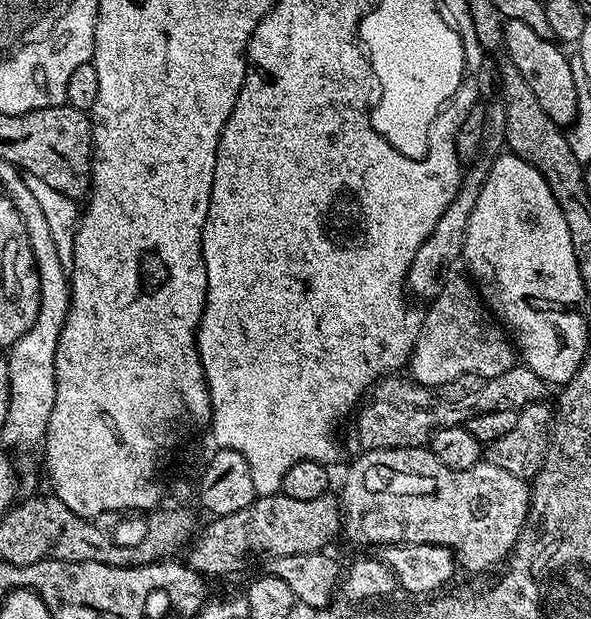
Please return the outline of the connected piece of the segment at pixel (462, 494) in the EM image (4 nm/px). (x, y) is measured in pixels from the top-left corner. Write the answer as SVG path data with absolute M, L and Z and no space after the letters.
M431 448L370 449L360 453L361 457L348 469L344 486L338 492L342 506L342 529L352 541L360 545L441 545L452 550L459 568L468 573L480 573L491 565L505 560L528 514L530 485L502 467L494 467L482 459L466 471L454 471L432 454Z

